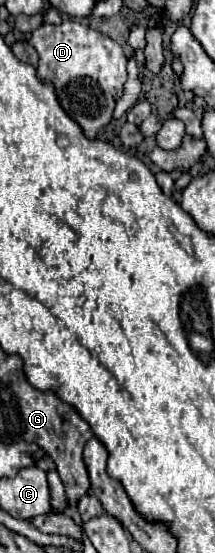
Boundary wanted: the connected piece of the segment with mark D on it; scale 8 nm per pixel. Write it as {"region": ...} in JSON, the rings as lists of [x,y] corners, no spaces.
{"region":[[[77,21],[41,25],[31,33],[29,43],[39,53],[39,79],[53,85],[65,113],[83,129],[87,139],[95,139],[113,119],[115,89],[123,89],[127,81],[127,57],[123,47],[111,37]]]}

